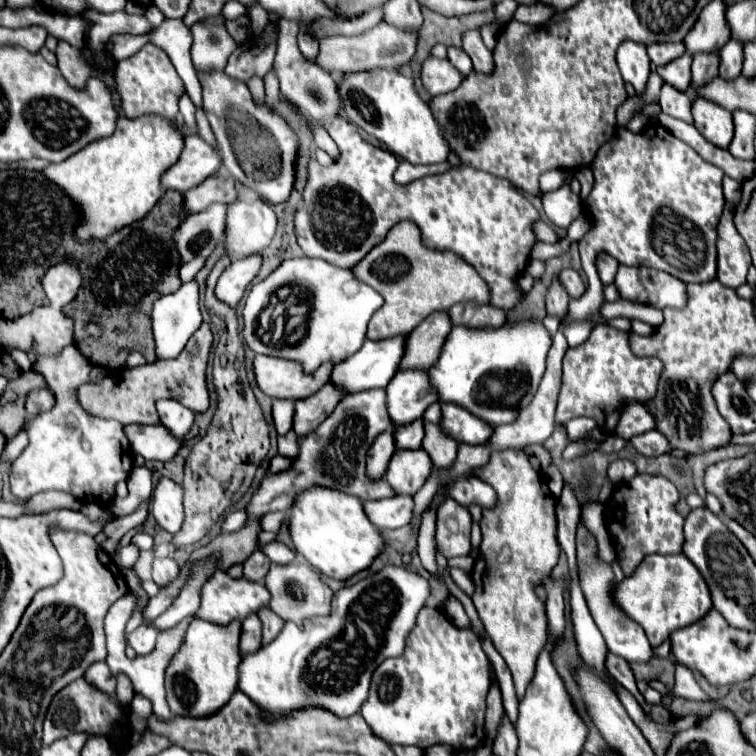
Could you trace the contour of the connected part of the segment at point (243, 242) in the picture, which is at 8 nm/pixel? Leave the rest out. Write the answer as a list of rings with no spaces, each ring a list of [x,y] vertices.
[[[263,198],[251,202],[237,200],[229,204],[223,236],[225,254],[231,260],[259,254],[263,248],[269,246],[275,234],[275,226],[275,212]]]

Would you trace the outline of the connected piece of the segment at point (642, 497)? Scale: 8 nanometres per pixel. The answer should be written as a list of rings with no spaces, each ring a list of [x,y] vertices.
[[[637,474],[625,484],[615,486],[609,502],[605,504],[605,516],[609,532],[615,540],[615,548],[621,556],[625,576],[637,568],[647,554],[677,554],[683,544],[683,516],[675,510],[679,492],[675,484],[665,476]]]

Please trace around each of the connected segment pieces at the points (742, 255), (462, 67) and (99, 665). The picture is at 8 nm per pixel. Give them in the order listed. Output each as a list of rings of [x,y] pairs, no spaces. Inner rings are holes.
[[[725,202],[717,234],[717,280],[729,288],[737,288],[745,284],[751,254],[733,224],[733,206],[729,202]]]
[[[449,46],[447,48],[447,60],[463,74],[463,76],[467,76],[471,70],[473,70],[473,66],[471,66],[471,58],[461,50],[461,48],[453,48],[453,46]]]
[[[105,660],[93,662],[93,664],[89,666],[89,670],[85,672],[85,678],[87,678],[89,682],[93,682],[97,688],[101,688],[103,692],[115,694],[115,684],[117,684],[117,680],[115,680],[115,676],[111,674],[111,670],[109,670],[109,666],[107,666]]]

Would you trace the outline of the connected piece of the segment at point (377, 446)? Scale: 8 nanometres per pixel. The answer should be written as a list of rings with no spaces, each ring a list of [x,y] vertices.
[[[383,432],[367,452],[365,472],[367,472],[369,480],[379,480],[385,474],[385,468],[387,468],[387,464],[391,460],[393,452],[395,452],[395,448],[393,448],[391,432]]]

